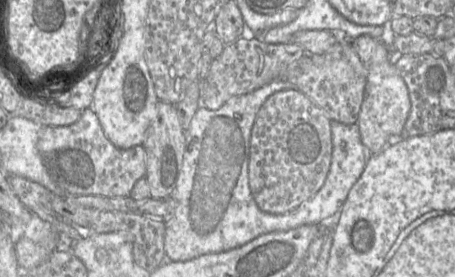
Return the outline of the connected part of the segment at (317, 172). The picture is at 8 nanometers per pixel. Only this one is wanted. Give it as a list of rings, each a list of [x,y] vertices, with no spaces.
[[[298,89],[272,94],[259,109],[251,130],[249,186],[258,208],[284,214],[313,197],[323,186],[332,158],[332,120]]]

